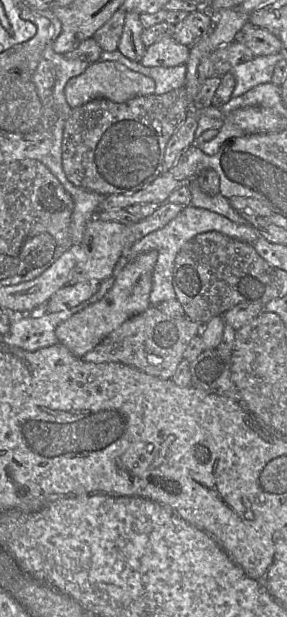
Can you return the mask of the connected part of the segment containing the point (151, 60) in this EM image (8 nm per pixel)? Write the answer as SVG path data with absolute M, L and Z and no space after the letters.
M166 36L146 47L140 61L146 67L175 67L186 64L190 56L191 46L177 42Z

